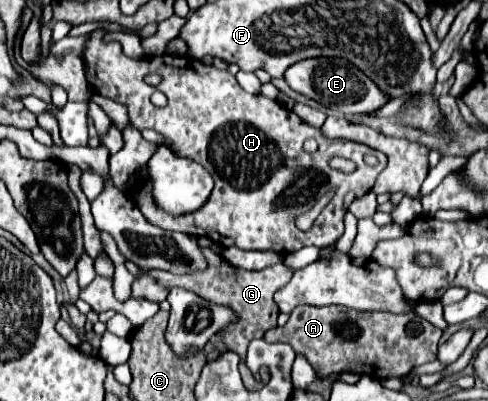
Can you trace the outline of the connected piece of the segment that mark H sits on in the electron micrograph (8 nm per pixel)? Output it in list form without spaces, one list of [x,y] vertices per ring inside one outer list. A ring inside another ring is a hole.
[[[97,29],[97,31],[89,33],[89,39],[85,43],[83,61],[85,61],[89,85],[91,85],[91,73],[93,73],[93,79],[95,79],[93,89],[103,97],[109,97],[117,103],[127,105],[129,119],[131,119],[133,127],[137,127],[139,131],[141,129],[157,131],[159,135],[165,137],[165,145],[177,157],[187,157],[191,161],[201,163],[215,179],[215,187],[213,187],[211,197],[207,199],[207,205],[203,205],[203,209],[197,209],[195,213],[187,213],[187,215],[179,215],[179,217],[171,217],[171,213],[163,213],[163,209],[161,211],[157,209],[155,197],[151,197],[151,181],[137,185],[133,191],[133,197],[147,221],[151,221],[153,225],[157,225],[161,229],[181,231],[181,233],[189,233],[193,237],[209,237],[219,247],[235,245],[239,249],[277,251],[281,255],[299,251],[309,245],[327,247],[327,245],[335,243],[339,239],[339,235],[343,235],[343,215],[345,215],[349,203],[353,199],[365,195],[367,191],[371,191],[377,175],[387,165],[387,157],[381,151],[375,151],[357,141],[339,141],[339,139],[329,141],[327,137],[323,137],[321,129],[307,125],[297,113],[285,109],[279,101],[269,99],[261,93],[251,95],[251,93],[243,91],[239,87],[237,79],[229,71],[221,71],[213,65],[205,65],[203,61],[193,59],[189,55],[173,57],[173,55],[165,53],[159,57],[145,55],[141,59],[131,59],[131,57],[123,55],[121,45],[117,41],[103,41],[105,35],[107,33],[103,29]],[[149,73],[161,75],[161,83],[157,87],[151,87],[143,81],[145,75],[149,75]],[[155,91],[165,93],[165,97],[167,97],[165,107],[155,107],[151,103],[151,95]],[[309,137],[317,139],[317,143],[319,143],[319,149],[315,153],[305,153],[305,149],[303,149],[303,143]],[[365,153],[373,153],[379,159],[379,163],[375,167],[365,165],[365,161],[363,161]],[[333,157],[353,159],[357,163],[357,169],[353,173],[341,173],[341,171],[329,167],[329,161]],[[331,189],[335,189],[335,195],[327,203],[327,207],[321,211],[321,215],[315,219],[313,227],[309,231],[299,231],[295,227],[295,217],[309,211]]]

